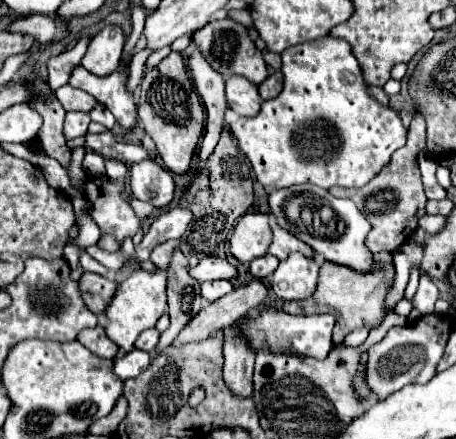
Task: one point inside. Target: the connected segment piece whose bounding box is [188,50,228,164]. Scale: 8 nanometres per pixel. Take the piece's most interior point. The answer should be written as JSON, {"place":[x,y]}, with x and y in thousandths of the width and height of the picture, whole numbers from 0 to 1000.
{"place":[458,191]}

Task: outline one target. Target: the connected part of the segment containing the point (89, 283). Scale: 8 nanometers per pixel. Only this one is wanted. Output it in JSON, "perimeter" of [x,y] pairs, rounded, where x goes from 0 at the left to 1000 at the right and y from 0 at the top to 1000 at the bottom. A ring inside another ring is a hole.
{"perimeter":[[[184,620],[184,629],[175,633],[180,679],[184,679],[189,697],[215,720],[232,711],[254,656],[259,656],[259,647],[250,638],[215,629],[206,620]]]}

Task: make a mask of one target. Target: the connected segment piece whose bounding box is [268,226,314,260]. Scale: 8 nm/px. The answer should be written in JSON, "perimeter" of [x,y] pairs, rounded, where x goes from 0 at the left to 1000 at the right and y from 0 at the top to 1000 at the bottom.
{"perimeter":[[[601,515],[601,519],[596,519],[596,533],[601,533],[601,547],[596,547],[588,574],[601,579],[610,592],[627,592],[627,583],[632,583],[636,574],[662,574],[662,579],[671,579],[671,583],[684,583],[684,579],[689,579],[689,569],[684,569],[675,556],[667,556],[662,547],[654,547],[645,533],[627,528],[627,524],[614,519],[614,515]]]}

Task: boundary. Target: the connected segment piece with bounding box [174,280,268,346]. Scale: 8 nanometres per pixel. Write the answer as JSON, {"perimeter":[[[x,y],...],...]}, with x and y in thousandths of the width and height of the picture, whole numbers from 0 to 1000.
{"perimeter":[[[557,638],[539,651],[509,661],[504,670],[487,674],[482,683],[452,692],[434,715],[421,720],[412,743],[382,774],[382,788],[408,784],[408,779],[439,779],[474,752],[496,752],[509,733],[526,729],[553,702],[570,697],[579,688],[583,670],[588,670],[583,651],[566,638]]]}

